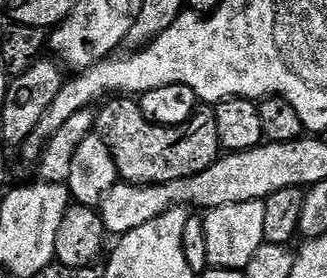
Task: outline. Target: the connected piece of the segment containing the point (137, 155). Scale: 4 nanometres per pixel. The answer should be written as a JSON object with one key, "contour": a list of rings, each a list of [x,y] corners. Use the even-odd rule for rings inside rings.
{"contour":[[[129,96],[110,97],[100,109],[96,111],[95,130],[107,148],[111,148],[111,156],[122,183],[149,186],[183,180],[184,177],[193,177],[211,168],[222,153],[216,116],[212,109],[202,109],[182,126],[160,126],[147,120],[140,105]]]}

